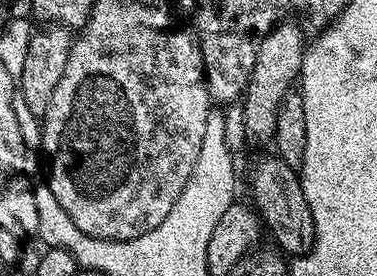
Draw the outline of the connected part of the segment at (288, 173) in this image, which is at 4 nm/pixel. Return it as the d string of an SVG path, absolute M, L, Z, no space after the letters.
M277 156L259 158L251 170L250 203L262 225L271 233L276 247L284 255L302 256L313 248L315 229L313 228L313 212L309 212L309 200L305 200L305 192L299 183L296 167L285 164Z

